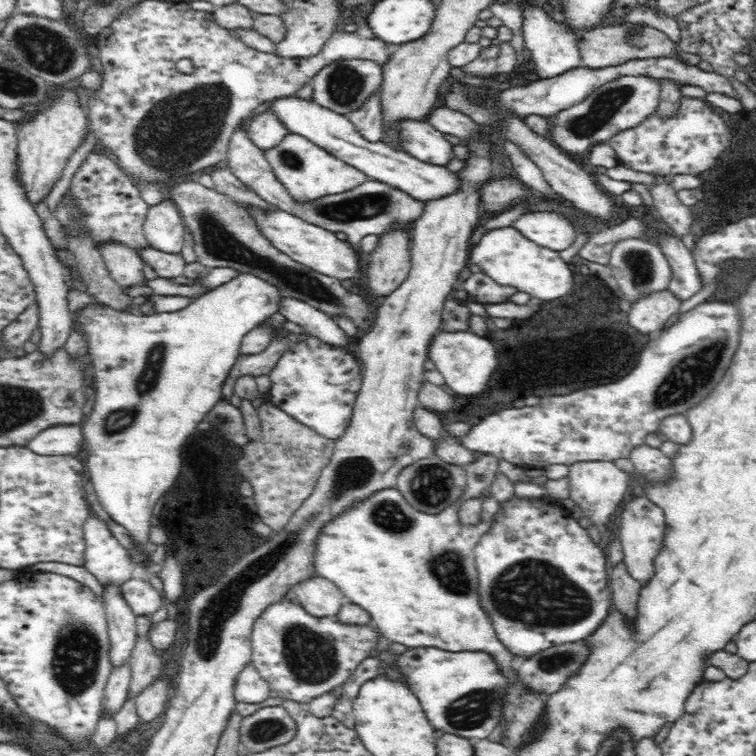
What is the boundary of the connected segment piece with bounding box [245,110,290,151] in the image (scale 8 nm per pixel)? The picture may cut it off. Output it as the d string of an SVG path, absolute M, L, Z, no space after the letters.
M267 110L257 118L252 118L245 133L260 150L265 151L280 143L290 132L278 121L278 117L274 117L274 113Z

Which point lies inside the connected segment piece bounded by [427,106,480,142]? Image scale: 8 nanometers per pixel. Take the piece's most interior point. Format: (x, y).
(446, 120)

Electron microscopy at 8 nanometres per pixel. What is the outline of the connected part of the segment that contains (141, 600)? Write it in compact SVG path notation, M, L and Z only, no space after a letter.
M133 579L122 584L122 599L132 609L132 612L138 616L152 616L163 606L163 597L158 590L143 579Z

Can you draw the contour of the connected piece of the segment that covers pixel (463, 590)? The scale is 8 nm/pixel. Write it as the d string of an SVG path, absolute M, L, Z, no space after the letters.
M479 454L476 456L475 461L471 462L468 465L465 465L467 476L467 485L464 487L462 494L455 500L452 501L442 512L426 514L426 512L420 512L420 510L416 510L408 499L404 497L402 492L397 488L385 488L381 491L373 492L372 495L368 495L366 500L362 502L362 504L354 503L354 508L346 507L346 512L342 514L342 516L333 516L333 519L329 520L329 523L322 529L322 536L318 536L318 548L314 550L314 570L313 574L316 577L322 577L330 580L331 583L334 583L335 586L343 593L347 599L351 600L351 603L358 604L358 606L362 607L362 610L366 611L367 614L370 614L370 623L375 627L378 627L378 630L382 631L382 636L394 640L394 642L400 642L400 644L405 644L410 648L439 648L444 651L450 652L462 652L462 651L488 651L490 655L495 656L496 663L499 664L500 671L502 671L502 675L506 675L508 686L504 690L503 696L508 696L508 698L503 698L503 704L506 704L506 712L504 712L504 716L506 716L506 720L504 720L504 724L508 724L508 720L512 720L512 726L510 726L510 730L508 730L508 734L498 734L498 738L502 740L508 740L508 742L512 742L514 746L512 748L518 748L518 744L524 744L529 742L529 736L532 735L532 728L534 728L534 724L538 722L538 718L540 718L541 724L541 714L545 711L545 696L541 696L540 692L533 692L533 689L525 688L524 685L521 684L519 678L512 678L513 669L513 661L516 656L512 654L501 642L494 630L493 624L489 619L488 613L484 611L483 608L480 608L481 602L478 602L479 596L479 582L477 577L477 567L475 566L475 555L473 548L478 545L480 538L487 532L487 527L482 527L481 525L474 524L463 524L462 519L460 519L460 508L462 508L462 504L466 502L466 500L470 501L476 497L482 497L487 495L490 485L494 480L496 471L498 471L497 465L498 458L496 456L492 456L491 454Z

